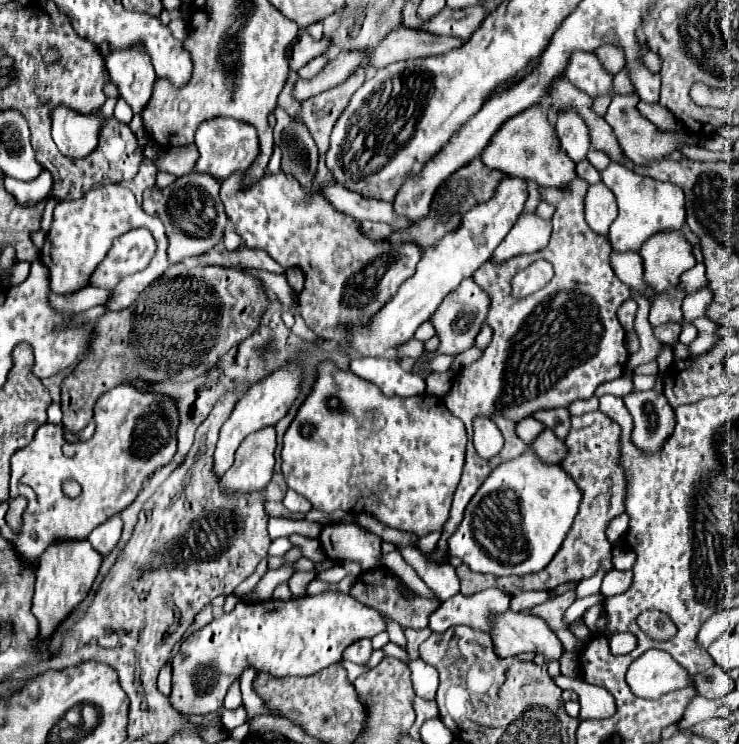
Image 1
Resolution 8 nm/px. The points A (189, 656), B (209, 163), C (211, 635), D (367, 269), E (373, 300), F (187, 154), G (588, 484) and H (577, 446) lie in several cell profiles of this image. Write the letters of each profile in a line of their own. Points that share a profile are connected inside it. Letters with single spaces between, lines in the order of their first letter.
A C
B
D E
F
G H

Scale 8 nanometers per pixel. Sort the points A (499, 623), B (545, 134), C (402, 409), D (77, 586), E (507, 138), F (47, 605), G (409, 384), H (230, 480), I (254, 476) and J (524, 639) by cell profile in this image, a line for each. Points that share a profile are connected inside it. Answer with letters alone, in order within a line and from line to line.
A J
B E
C
D F
G
H I

